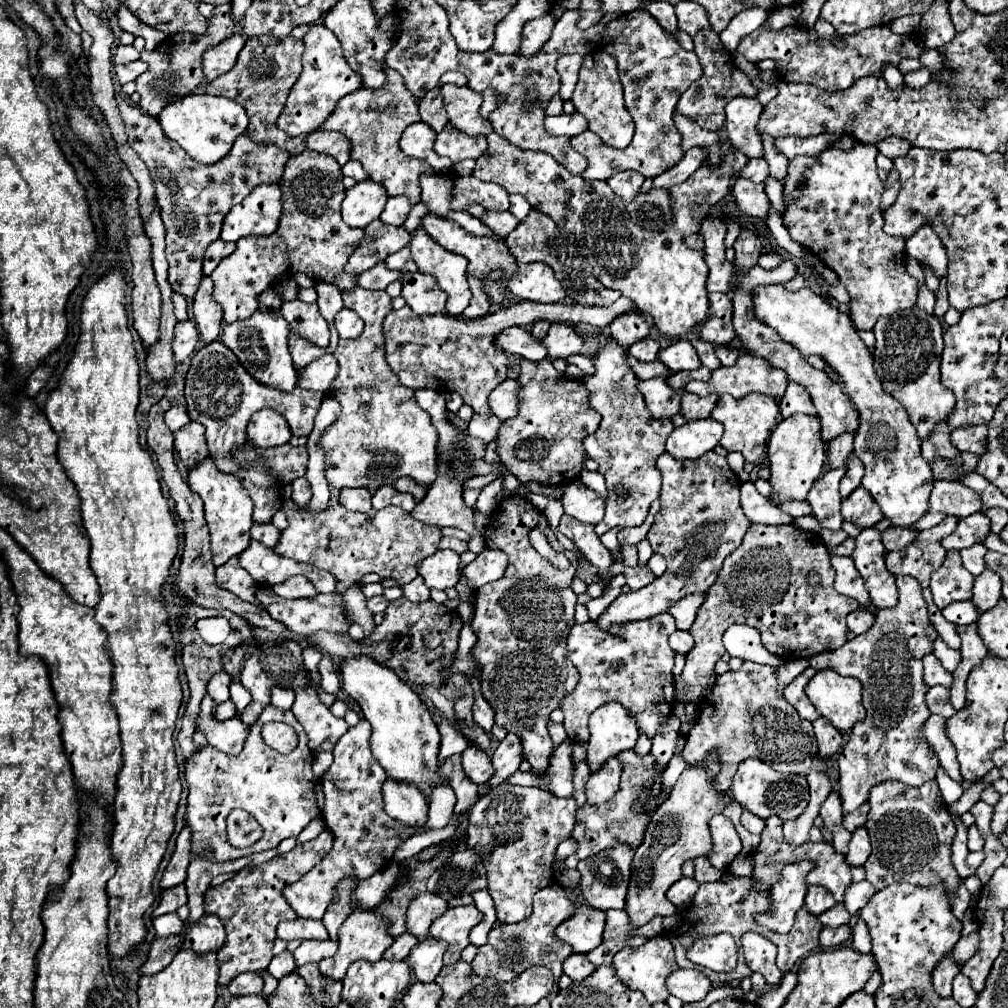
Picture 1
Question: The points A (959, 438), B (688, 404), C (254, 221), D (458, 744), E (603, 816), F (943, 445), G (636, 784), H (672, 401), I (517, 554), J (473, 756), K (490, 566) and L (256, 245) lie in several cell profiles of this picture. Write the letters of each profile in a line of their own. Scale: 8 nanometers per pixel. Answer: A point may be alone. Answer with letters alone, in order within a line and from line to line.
A
B
C
D
E G
F
H
I
J
K
L

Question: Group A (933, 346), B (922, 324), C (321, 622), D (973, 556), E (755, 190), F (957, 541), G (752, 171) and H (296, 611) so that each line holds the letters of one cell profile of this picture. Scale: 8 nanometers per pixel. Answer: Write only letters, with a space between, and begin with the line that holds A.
A B
C H
D
E
F
G

